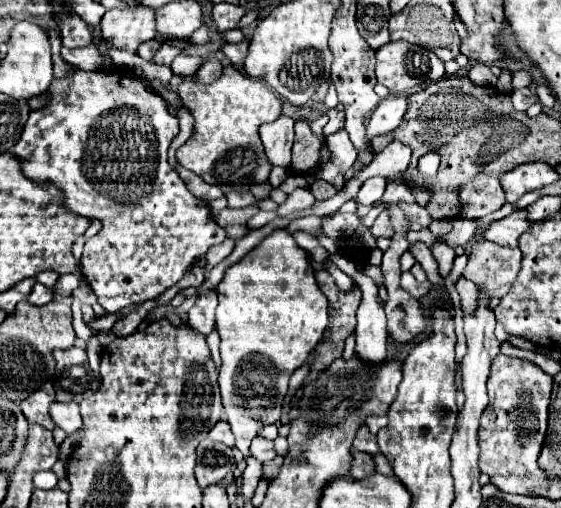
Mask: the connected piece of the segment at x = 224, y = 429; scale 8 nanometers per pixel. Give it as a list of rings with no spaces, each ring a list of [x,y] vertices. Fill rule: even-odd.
[[[220,420],[220,422],[216,422],[216,424],[214,424],[214,428],[210,430],[208,438],[210,438],[210,440],[218,440],[218,442],[222,442],[222,444],[228,444],[228,446],[234,446],[232,430],[230,430],[228,422],[224,422],[224,420]]]

